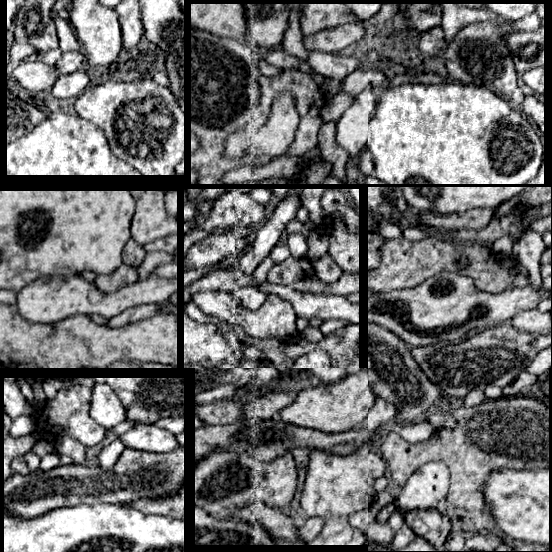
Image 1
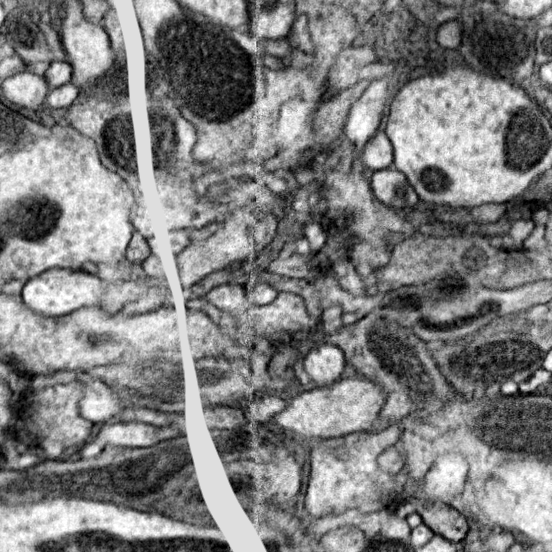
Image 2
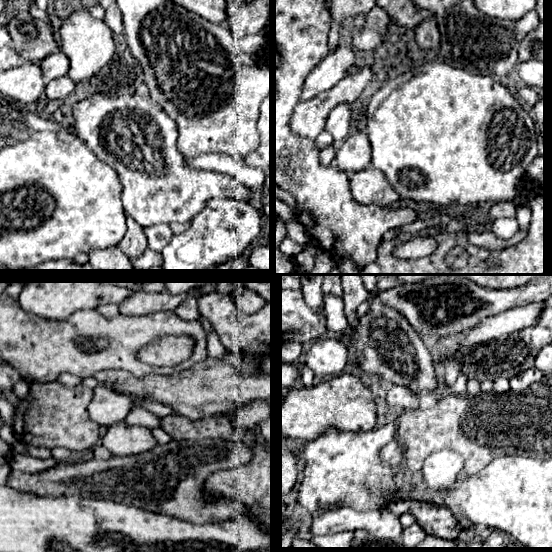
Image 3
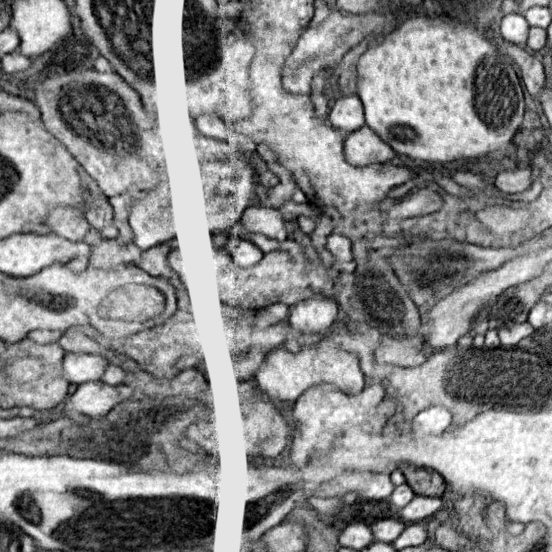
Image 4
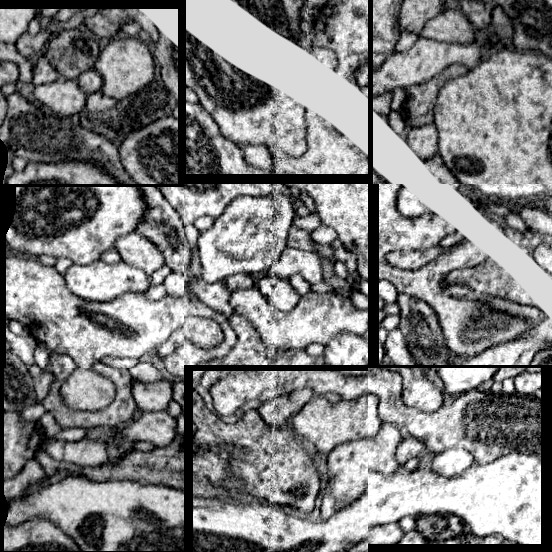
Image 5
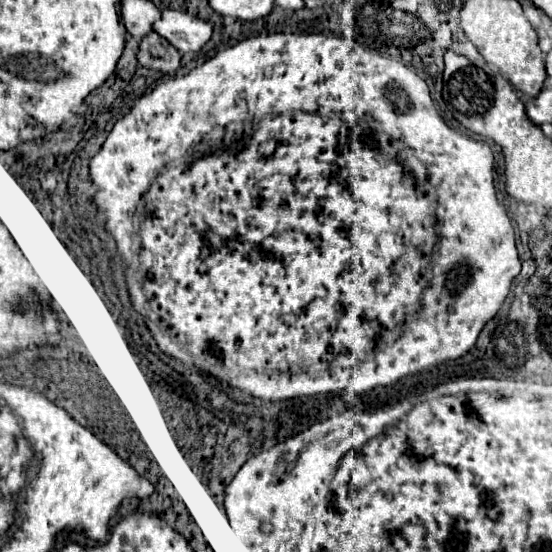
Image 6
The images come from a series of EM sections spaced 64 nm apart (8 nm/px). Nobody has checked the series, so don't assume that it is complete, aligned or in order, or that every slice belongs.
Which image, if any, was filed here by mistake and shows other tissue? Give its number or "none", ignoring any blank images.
6

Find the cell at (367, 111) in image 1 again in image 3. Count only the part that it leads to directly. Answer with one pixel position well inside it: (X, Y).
(338, 124)

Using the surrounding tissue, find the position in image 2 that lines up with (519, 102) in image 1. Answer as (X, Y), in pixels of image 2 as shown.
(536, 95)

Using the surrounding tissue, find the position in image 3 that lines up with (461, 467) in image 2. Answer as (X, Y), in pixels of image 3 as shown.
(454, 466)

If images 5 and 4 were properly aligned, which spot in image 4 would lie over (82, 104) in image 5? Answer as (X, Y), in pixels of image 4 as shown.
(0, 67)

